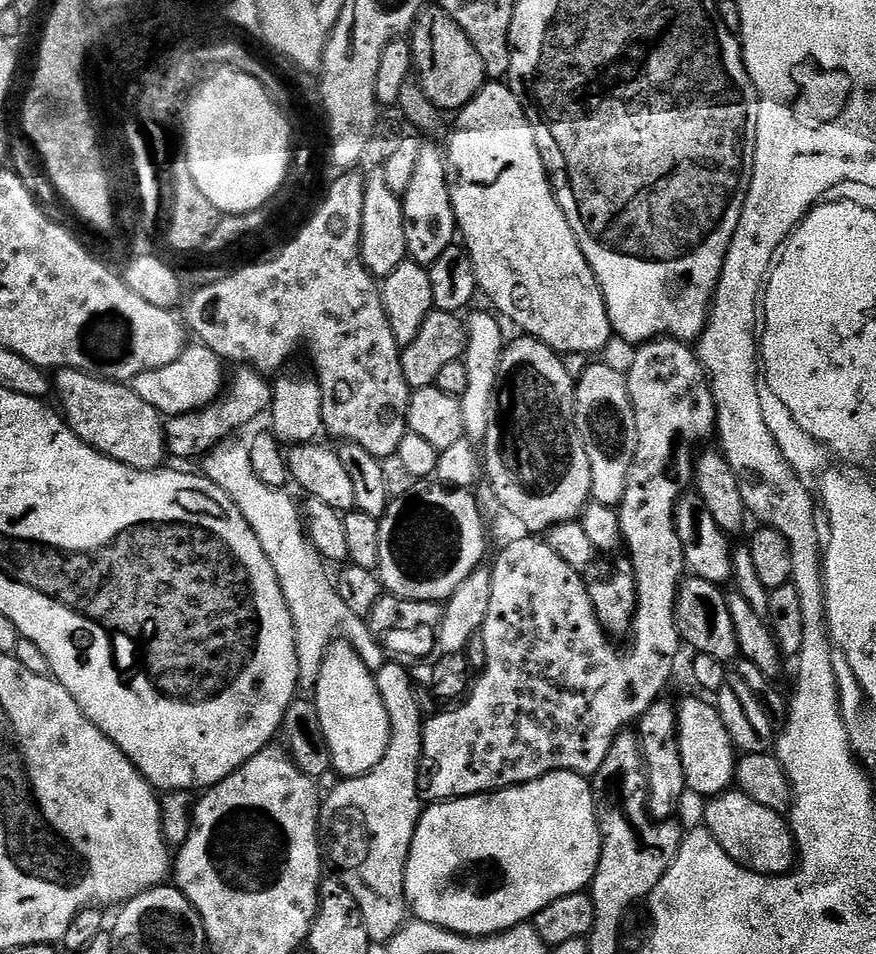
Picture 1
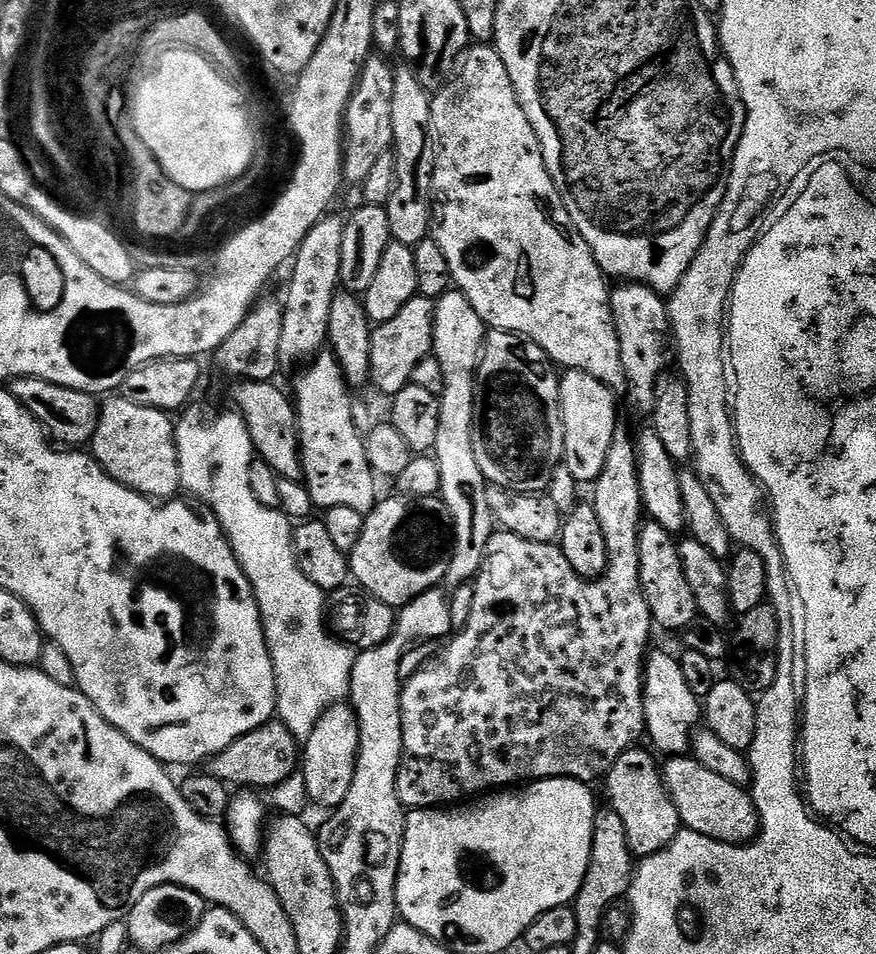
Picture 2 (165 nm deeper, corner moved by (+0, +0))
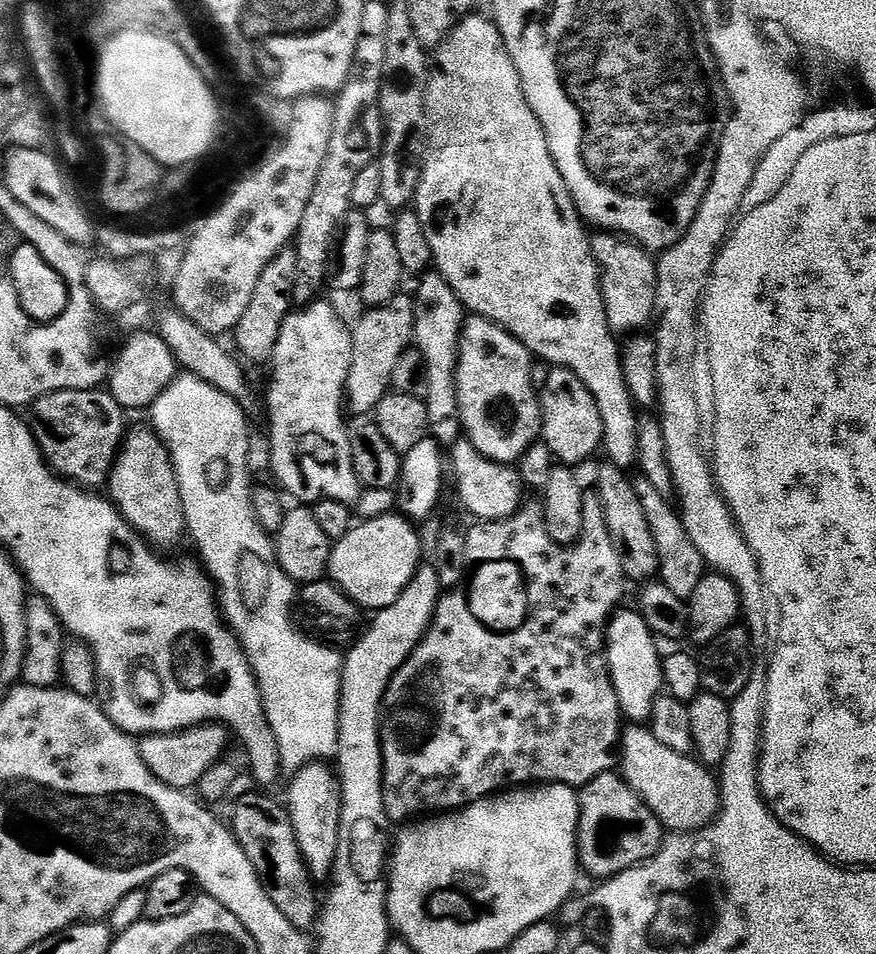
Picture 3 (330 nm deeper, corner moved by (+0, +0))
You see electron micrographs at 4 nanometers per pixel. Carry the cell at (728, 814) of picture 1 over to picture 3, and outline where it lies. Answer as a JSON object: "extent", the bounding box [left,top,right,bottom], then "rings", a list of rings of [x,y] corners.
{"extent":[618,727,720,833],"rings":[[[625,727],[618,752],[622,757],[622,764],[624,760],[624,768],[622,767],[624,781],[644,799],[644,805],[659,818],[660,823],[669,833],[696,832],[699,828],[704,828],[712,823],[716,815],[720,813],[720,785],[717,777],[713,773],[711,776],[708,773],[711,771],[701,764],[699,759],[678,754],[674,750],[670,750],[670,746],[662,746],[662,742],[658,742],[658,738],[654,738],[651,727]]]}

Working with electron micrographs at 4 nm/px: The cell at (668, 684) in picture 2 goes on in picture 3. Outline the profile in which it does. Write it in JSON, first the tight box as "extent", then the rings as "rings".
{"extent":[608,611,665,726],"rings":[[[617,611],[608,621],[608,669],[618,694],[625,721],[644,726],[651,721],[654,702],[665,691],[662,652],[656,649],[657,637],[648,628],[639,611]]]}

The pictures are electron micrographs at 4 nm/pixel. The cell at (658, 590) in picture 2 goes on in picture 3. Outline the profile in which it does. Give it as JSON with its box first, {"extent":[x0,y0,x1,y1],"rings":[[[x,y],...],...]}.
{"extent":[594,462,660,584],"rings":[[[607,462],[601,464],[596,472],[594,488],[606,514],[606,526],[610,530],[614,550],[618,550],[618,558],[622,558],[624,575],[629,581],[638,581],[638,584],[651,581],[660,571],[660,559],[654,534],[650,534],[650,522],[646,522],[646,510],[642,510],[642,502],[634,490],[629,473]]]}

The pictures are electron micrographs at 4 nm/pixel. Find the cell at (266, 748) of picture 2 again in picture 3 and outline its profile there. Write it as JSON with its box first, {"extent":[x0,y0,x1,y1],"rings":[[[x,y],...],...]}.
{"extent":[139,724,230,790],"rings":[[[200,724],[197,728],[183,728],[181,732],[167,732],[143,737],[139,741],[140,753],[146,766],[163,784],[171,788],[192,790],[202,778],[202,774],[206,774],[206,770],[210,770],[210,766],[219,764],[221,760],[225,759],[227,752],[224,751],[228,748],[228,736],[230,740],[229,729],[225,728],[223,724]]]}

